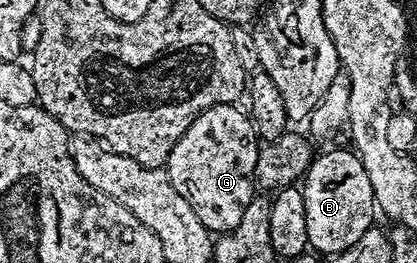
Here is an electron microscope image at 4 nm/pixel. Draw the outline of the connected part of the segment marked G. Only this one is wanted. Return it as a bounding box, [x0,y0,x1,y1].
[167,104,255,235]

